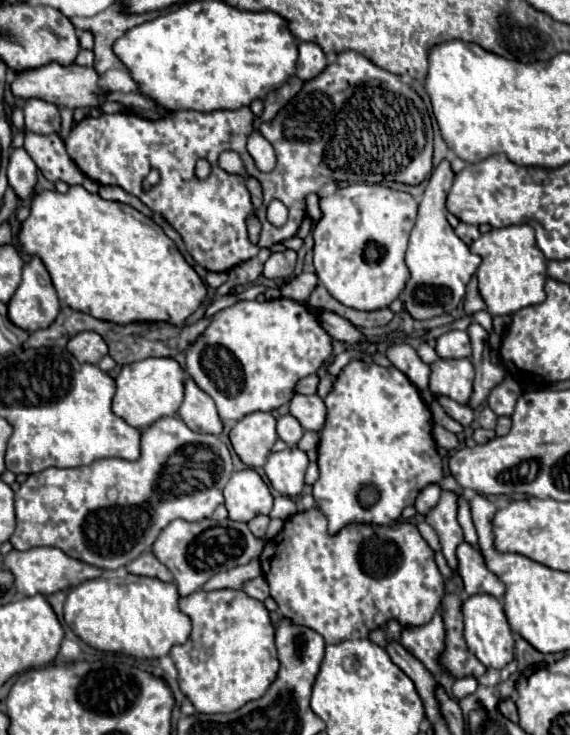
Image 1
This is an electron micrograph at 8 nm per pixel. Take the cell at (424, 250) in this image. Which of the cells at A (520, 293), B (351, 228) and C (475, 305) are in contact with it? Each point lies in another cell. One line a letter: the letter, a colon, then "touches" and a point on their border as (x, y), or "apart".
A: touches (479, 256)
B: touches (406, 250)
C: touches (465, 288)

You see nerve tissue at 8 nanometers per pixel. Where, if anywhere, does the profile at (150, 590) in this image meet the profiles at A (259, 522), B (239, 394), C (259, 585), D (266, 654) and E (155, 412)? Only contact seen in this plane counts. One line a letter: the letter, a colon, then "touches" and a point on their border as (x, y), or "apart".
A: apart
B: apart
C: apart
D: touches (190, 626)
E: apart

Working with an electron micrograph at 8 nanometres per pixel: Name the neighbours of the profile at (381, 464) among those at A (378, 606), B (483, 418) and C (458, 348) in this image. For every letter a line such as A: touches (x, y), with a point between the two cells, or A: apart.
A: touches (349, 524)
B: apart
C: apart

